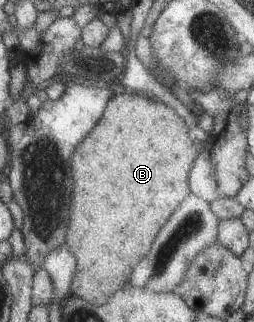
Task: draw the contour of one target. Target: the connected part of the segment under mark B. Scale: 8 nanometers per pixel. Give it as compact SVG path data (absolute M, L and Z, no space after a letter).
M118 89L107 100L95 127L91 128L71 154L71 177L75 185L73 199L70 199L65 243L75 256L76 270L70 283L70 294L100 306L127 285L130 273L138 261L147 255L161 225L190 194L188 173L199 151L187 136L188 130L174 109L163 102L151 100L149 96Z

